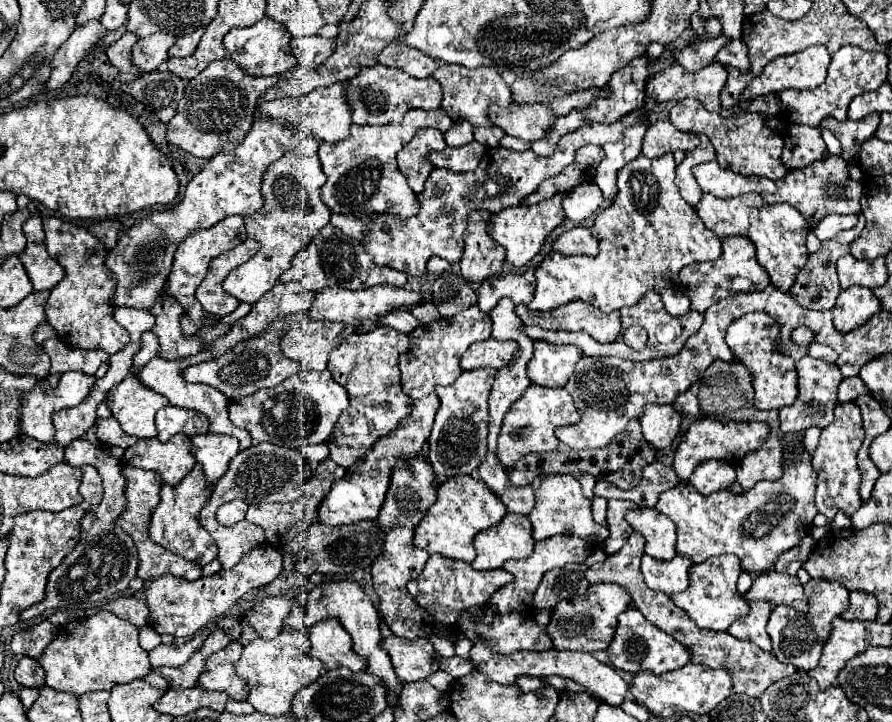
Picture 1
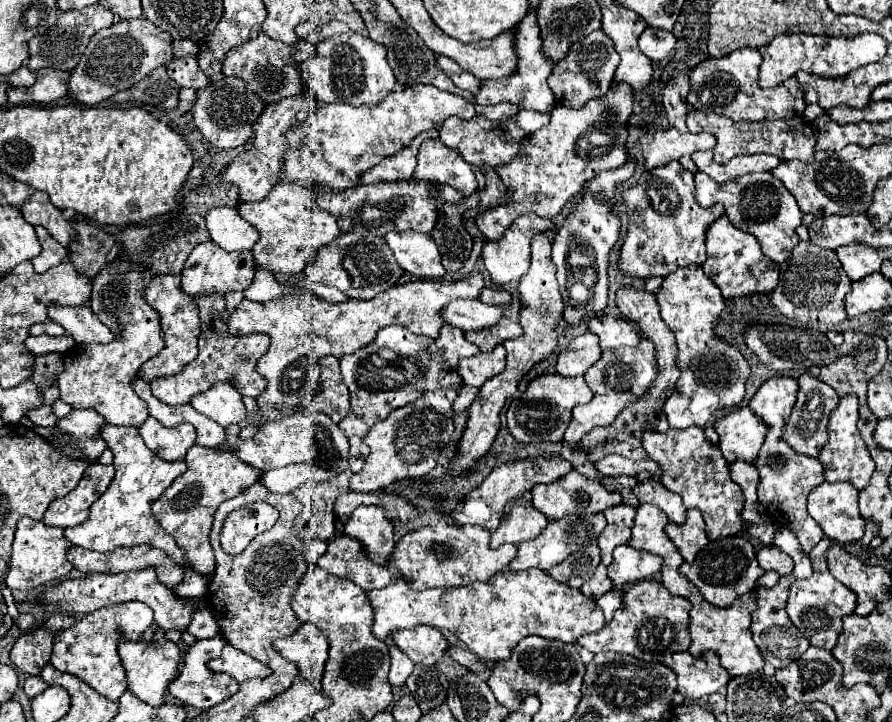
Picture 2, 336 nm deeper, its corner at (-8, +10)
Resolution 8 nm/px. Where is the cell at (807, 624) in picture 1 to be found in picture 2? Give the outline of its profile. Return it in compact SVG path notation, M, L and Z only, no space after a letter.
M823 538L817 544L817 548L809 552L809 558L813 562L813 574L807 580L793 580L789 602L787 602L787 614L791 622L809 638L811 646L831 650L837 644L837 638L841 634L841 618L855 612L857 596L829 574L825 554L823 554L827 546L829 546L829 540Z

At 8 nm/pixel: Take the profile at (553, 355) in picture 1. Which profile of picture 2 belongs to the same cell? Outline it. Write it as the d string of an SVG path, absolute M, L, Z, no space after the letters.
M591 332L577 336L563 352L557 356L555 370L561 376L581 376L601 358L599 338Z

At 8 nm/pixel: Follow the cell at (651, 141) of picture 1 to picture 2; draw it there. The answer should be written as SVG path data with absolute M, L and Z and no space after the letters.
M669 128L641 136L639 144L645 158L645 170L653 170L657 166L665 166L671 160L679 160L681 156L693 154L697 150L713 150L715 138L709 132L691 134Z

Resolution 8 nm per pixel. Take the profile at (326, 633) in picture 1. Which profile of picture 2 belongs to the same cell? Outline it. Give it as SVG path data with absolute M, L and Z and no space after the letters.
M529 568L523 572L515 570L505 570L493 576L493 582L473 582L469 586L459 586L459 588L449 588L449 590L439 590L431 588L425 592L415 592L407 586L403 580L393 580L381 590L371 590L369 592L373 610L375 610L375 620L373 620L373 634L379 640L385 640L387 634L399 630L399 628L413 628L417 624L429 624L437 628L445 628L455 632L473 654L477 654L483 660L505 660L511 656L511 650L519 640L523 640L529 634L537 634L549 640L561 640L561 642L577 642L581 634L587 632L597 632L605 626L605 618L601 608L597 606L595 600L587 598L581 590L573 590L565 586L563 582L553 582L545 570Z

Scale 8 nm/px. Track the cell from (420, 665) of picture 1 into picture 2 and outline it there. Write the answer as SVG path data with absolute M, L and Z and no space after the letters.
M415 626L409 630L397 630L393 634L393 642L397 648L413 660L413 664L435 666L449 646L447 638L435 626Z

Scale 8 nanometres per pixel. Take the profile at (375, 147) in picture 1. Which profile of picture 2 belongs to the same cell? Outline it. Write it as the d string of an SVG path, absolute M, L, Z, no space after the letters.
M425 84L399 88L399 92L385 96L377 106L353 108L347 104L325 104L313 110L301 126L293 126L293 130L285 132L291 150L285 154L283 180L301 186L327 184L335 190L351 188L357 184L359 174L399 152L419 132L439 128L451 116L473 118L475 114L475 106L465 98Z

